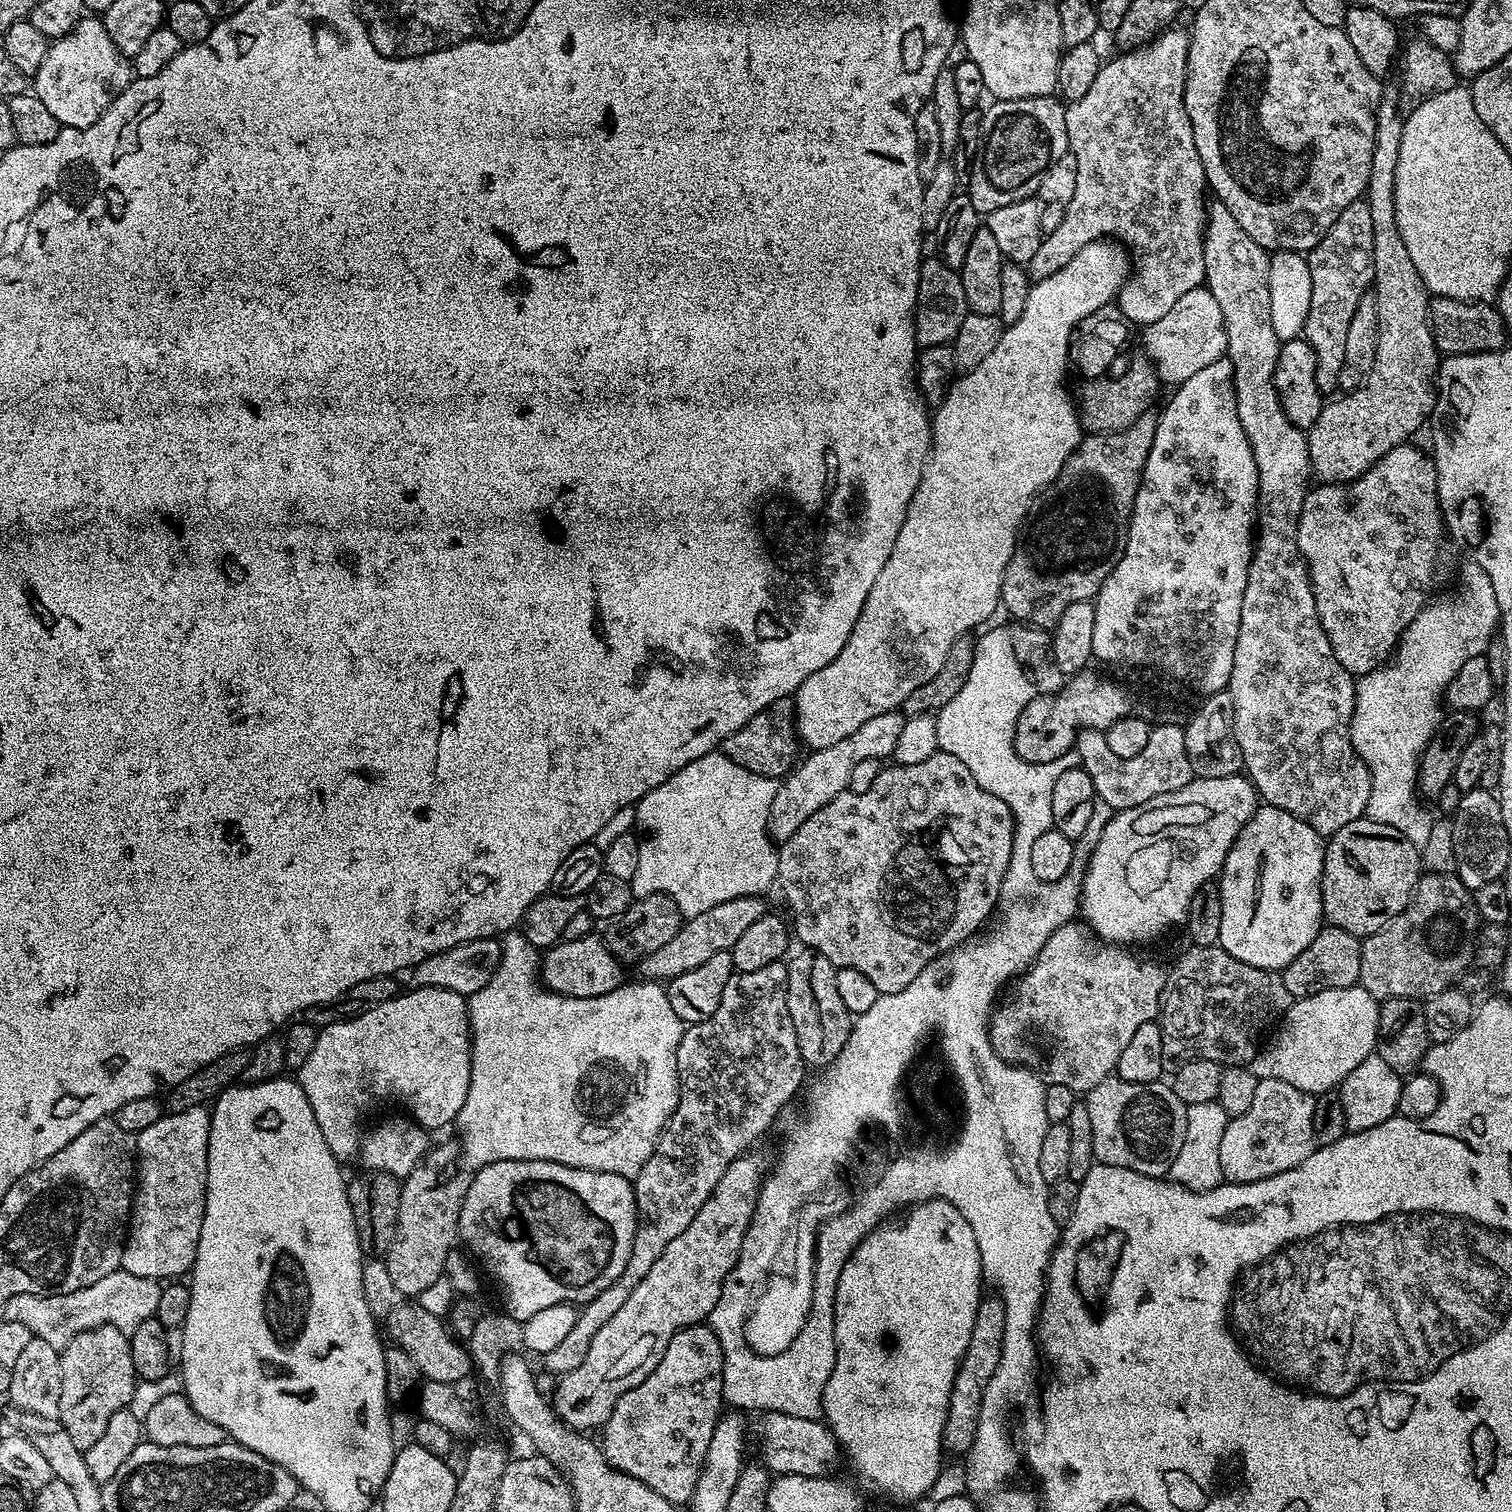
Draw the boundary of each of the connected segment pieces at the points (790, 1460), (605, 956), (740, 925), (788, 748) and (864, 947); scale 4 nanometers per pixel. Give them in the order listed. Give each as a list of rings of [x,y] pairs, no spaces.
[[[781,1412],[763,1413],[760,1424],[760,1456],[763,1467],[776,1476],[826,1476],[833,1470],[836,1459],[842,1456],[841,1445],[837,1444],[834,1434],[823,1419],[793,1418]]]
[[[593,934],[573,940],[563,939],[547,949],[543,953],[538,976],[549,992],[574,998],[598,998],[625,983],[624,968],[625,965],[616,959],[616,955],[604,947],[601,937]]]
[[[743,896],[730,902],[722,902],[718,906],[710,906],[710,910],[702,914],[687,917],[681,923],[678,934],[674,934],[674,938],[670,938],[666,946],[654,950],[654,954],[646,954],[638,961],[638,968],[644,975],[641,977],[648,982],[667,982],[678,978],[678,974],[686,974],[686,970],[694,970],[694,966],[702,966],[702,962],[707,962],[713,954],[731,952],[734,942],[738,942],[738,937],[756,919],[764,916],[764,902],[758,896]]]
[[[783,696],[778,702],[758,710],[746,726],[738,726],[734,734],[730,734],[722,745],[722,752],[731,762],[737,763],[745,770],[754,774],[783,778],[792,771],[797,763],[796,748],[798,737],[796,734],[796,702],[792,696]]]
[[[937,750],[930,758],[926,758],[926,762],[893,763],[891,767],[881,767],[878,778],[874,778],[874,786],[870,786],[870,790],[861,792],[845,790],[830,802],[826,802],[826,806],[822,806],[818,814],[810,814],[810,818],[806,818],[806,822],[802,822],[802,826],[798,826],[798,830],[794,830],[794,834],[790,834],[790,838],[786,838],[779,845],[776,854],[778,889],[780,888],[785,902],[788,903],[787,915],[790,917],[790,928],[795,939],[797,936],[804,943],[801,945],[805,949],[830,958],[830,962],[837,968],[860,971],[864,977],[870,978],[874,990],[882,994],[894,994],[898,990],[906,990],[906,986],[910,986],[910,982],[914,982],[914,978],[922,974],[927,964],[939,961],[953,948],[971,941],[981,931],[979,928],[987,922],[988,915],[997,911],[1002,882],[1010,866],[1016,837],[1016,819],[1012,816],[1010,806],[1006,806],[1002,798],[982,790],[982,786],[974,782],[974,774],[970,774],[970,770],[966,770],[966,765],[958,762],[954,754]]]

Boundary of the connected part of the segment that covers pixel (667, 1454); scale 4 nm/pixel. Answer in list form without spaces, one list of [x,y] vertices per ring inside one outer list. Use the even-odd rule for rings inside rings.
[[[707,1323],[678,1330],[678,1334],[670,1338],[670,1346],[666,1346],[662,1362],[658,1362],[658,1366],[654,1366],[651,1374],[642,1382],[638,1382],[634,1390],[626,1390],[626,1394],[618,1398],[610,1418],[602,1425],[602,1451],[610,1467],[640,1479],[650,1490],[654,1490],[672,1504],[687,1505],[694,1494],[717,1417],[722,1412],[720,1404],[722,1405],[724,1400],[723,1369],[722,1348]]]

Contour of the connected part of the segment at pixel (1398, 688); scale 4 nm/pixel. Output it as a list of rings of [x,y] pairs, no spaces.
[[[1471,562],[1465,565],[1460,572],[1460,584],[1464,589],[1457,596],[1448,596],[1445,600],[1433,599],[1425,604],[1423,610],[1414,618],[1414,622],[1410,622],[1410,626],[1400,636],[1400,642],[1388,663],[1356,680],[1356,701],[1350,738],[1356,755],[1370,770],[1372,783],[1370,802],[1366,802],[1364,816],[1374,822],[1394,826],[1394,830],[1410,838],[1413,846],[1419,849],[1426,846],[1434,823],[1434,816],[1423,812],[1416,805],[1416,775],[1420,769],[1420,755],[1440,727],[1440,704],[1442,708],[1444,692],[1450,686],[1454,674],[1458,674],[1458,670],[1462,670],[1463,664],[1470,662],[1472,656],[1484,656],[1487,653],[1490,638],[1497,635],[1500,623],[1498,597],[1494,595],[1494,586],[1490,586],[1490,578],[1486,578],[1486,570]]]

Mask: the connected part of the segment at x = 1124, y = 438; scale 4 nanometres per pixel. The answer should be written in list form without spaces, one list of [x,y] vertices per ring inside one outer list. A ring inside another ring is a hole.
[[[1150,411],[1126,426],[1126,430],[1085,435],[1062,466],[1056,481],[1033,500],[1014,554],[1004,571],[1000,591],[1003,607],[1008,607],[1009,614],[1016,622],[1045,630],[1055,629],[1066,606],[1092,600],[1099,594],[1102,582],[1106,582],[1124,553],[1134,498],[1138,494],[1140,481],[1144,479],[1144,467],[1150,446],[1154,442],[1157,419],[1157,413]]]

